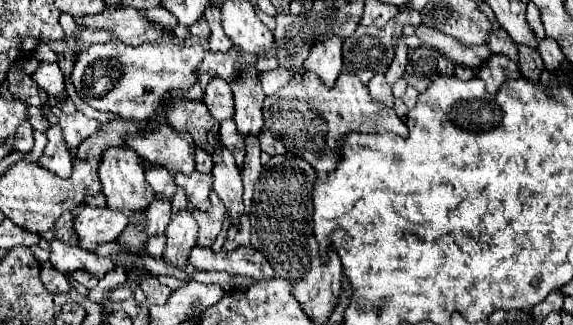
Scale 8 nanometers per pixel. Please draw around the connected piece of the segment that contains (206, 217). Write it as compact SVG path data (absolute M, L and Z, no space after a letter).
M211 191L209 201L211 201L211 207L207 213L203 213L201 219L199 219L199 209L193 209L193 213L191 213L199 225L197 245L203 245L203 247L211 247L211 243L223 231L223 223L225 223L225 205L221 203L221 199L217 197L215 191Z

